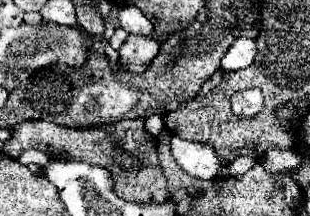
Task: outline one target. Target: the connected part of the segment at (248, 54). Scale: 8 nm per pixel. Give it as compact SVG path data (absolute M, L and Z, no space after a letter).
M237 39L229 51L225 53L225 57L221 59L221 69L223 71L239 71L239 69L247 69L249 65L253 65L253 59L257 55L257 45L253 39Z

